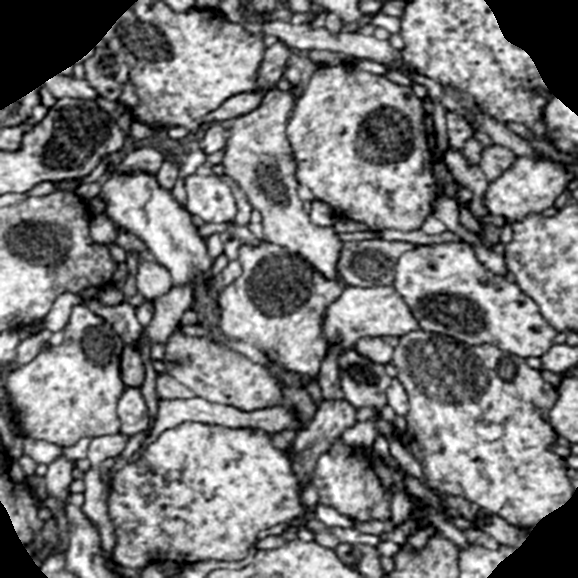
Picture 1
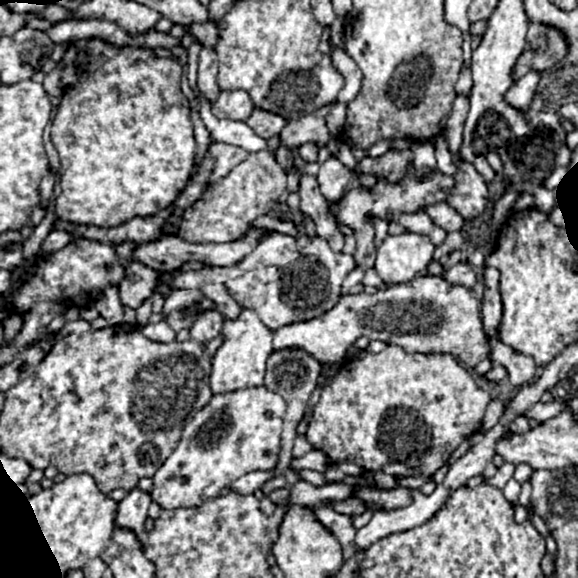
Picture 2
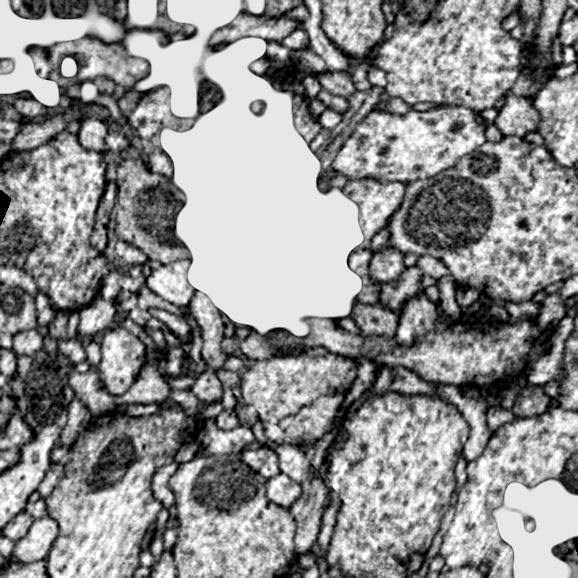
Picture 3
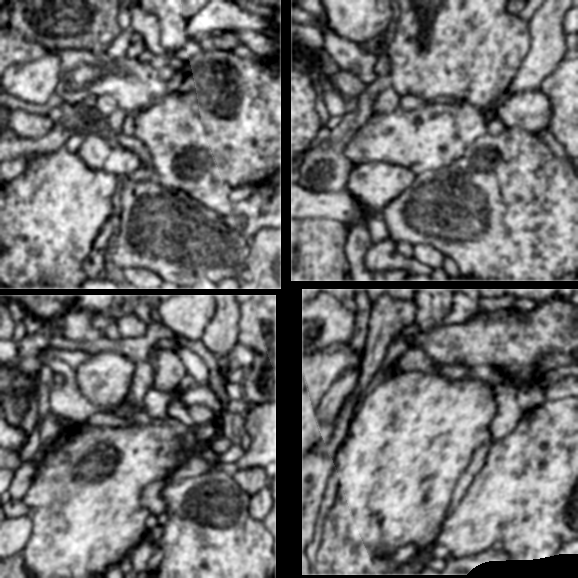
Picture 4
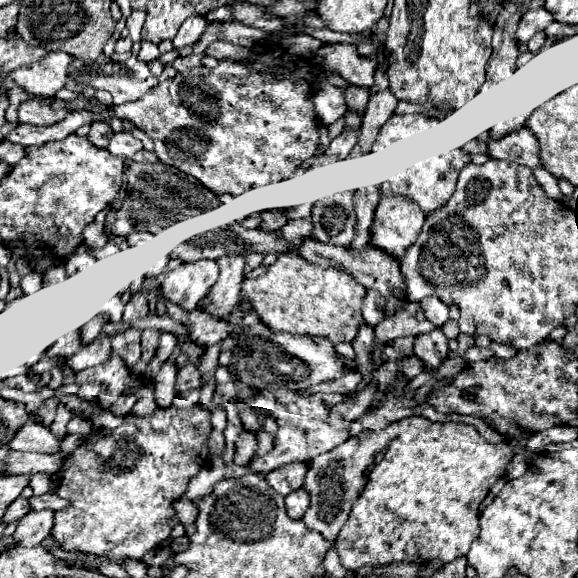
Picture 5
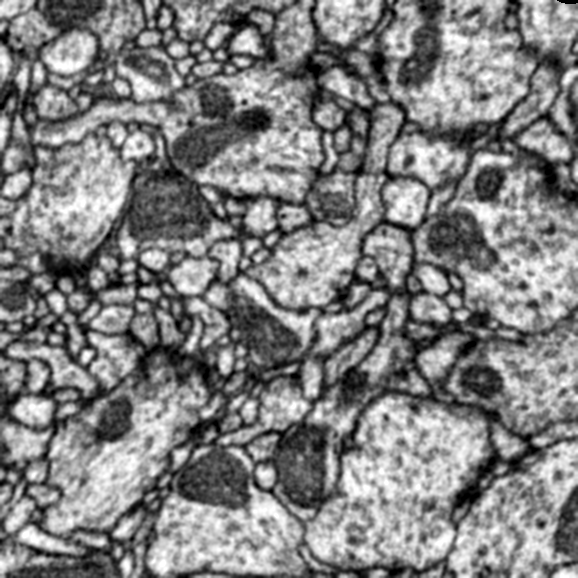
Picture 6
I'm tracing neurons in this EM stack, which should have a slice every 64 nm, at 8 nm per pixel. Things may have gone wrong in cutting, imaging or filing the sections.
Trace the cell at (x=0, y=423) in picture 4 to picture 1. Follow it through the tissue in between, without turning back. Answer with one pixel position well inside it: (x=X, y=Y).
(x=9, y=139)

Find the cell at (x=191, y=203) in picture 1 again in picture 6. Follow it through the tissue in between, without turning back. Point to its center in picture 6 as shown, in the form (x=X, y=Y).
(x=191, y=278)

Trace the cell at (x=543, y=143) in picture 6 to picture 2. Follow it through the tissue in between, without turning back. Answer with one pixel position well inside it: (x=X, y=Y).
(x=131, y=511)

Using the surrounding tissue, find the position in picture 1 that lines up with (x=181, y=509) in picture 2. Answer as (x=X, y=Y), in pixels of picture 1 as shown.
(x=542, y=316)

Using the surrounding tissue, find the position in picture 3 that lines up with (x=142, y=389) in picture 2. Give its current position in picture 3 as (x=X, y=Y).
(x=472, y=224)

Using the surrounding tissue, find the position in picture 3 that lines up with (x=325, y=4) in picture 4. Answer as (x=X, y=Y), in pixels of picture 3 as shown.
(x=320, y=11)

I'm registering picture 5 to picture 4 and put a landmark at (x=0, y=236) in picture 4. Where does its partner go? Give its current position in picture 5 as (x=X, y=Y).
(x=8, y=204)

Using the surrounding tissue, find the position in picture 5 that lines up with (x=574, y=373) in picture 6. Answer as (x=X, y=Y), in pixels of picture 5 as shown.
(x=560, y=384)

